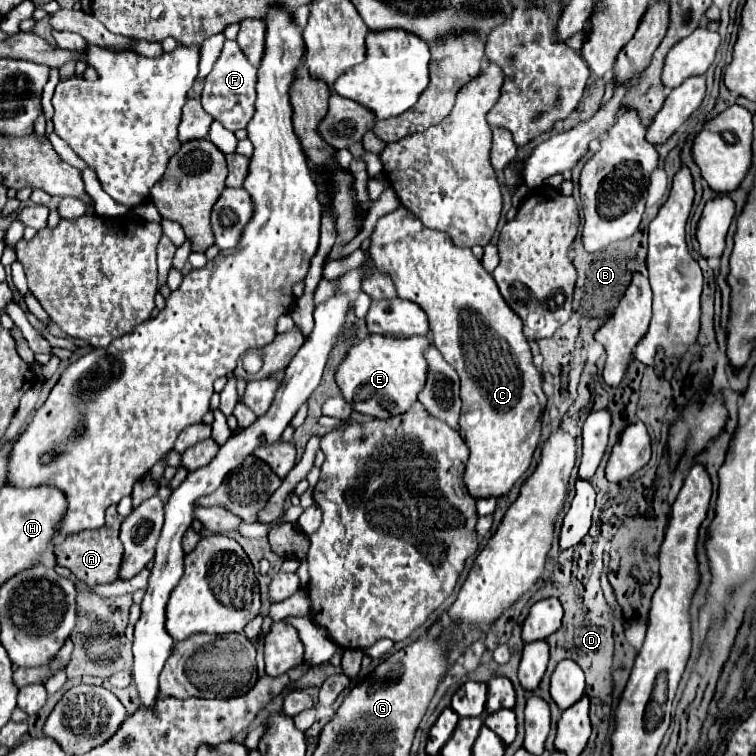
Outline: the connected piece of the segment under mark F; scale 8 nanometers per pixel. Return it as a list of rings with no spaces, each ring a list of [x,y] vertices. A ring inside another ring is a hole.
[[[227,40],[217,64],[213,66],[213,72],[205,78],[201,104],[205,112],[211,114],[215,120],[219,120],[227,130],[235,132],[239,128],[245,128],[255,112],[255,82],[257,82],[257,68],[249,64],[237,40]]]

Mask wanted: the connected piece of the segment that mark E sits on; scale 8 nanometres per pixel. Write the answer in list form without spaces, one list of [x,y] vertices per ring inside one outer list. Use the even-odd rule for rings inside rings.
[[[371,334],[369,338],[357,342],[339,364],[335,374],[343,398],[353,406],[353,410],[375,418],[391,418],[407,412],[417,402],[417,396],[425,386],[429,372],[425,348],[431,346],[433,340],[427,336],[389,338],[381,334]]]

